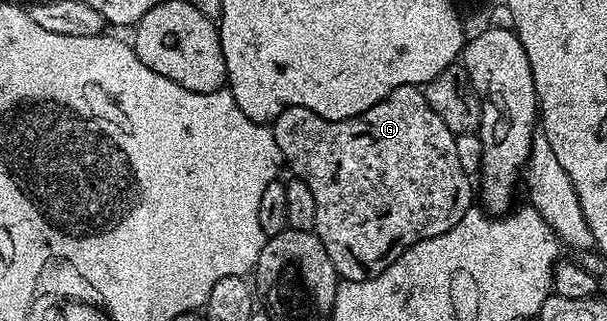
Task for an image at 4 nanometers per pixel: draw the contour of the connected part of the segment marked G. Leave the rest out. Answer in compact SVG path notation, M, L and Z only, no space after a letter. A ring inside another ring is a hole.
M413 84L400 86L388 93L383 100L376 102L376 106L364 110L364 114L356 114L352 118L344 118L343 120L320 118L320 114L308 110L305 106L285 108L272 121L272 131L276 138L276 146L280 146L280 154L285 167L291 168L294 171L291 173L297 179L302 180L308 186L308 190L312 190L312 198L316 198L314 232L320 238L320 242L324 242L324 250L328 250L328 258L332 258L332 266L336 266L338 275L343 281L371 280L372 277L378 276L385 268L392 266L392 262L402 260L409 253L406 251L410 247L413 249L415 246L421 245L424 240L443 236L445 232L452 230L452 226L456 226L456 222L460 222L460 218L464 218L464 214L472 206L472 200L470 200L472 180L466 175L466 171L462 169L460 161L458 161L456 134L452 130L448 130L448 126L444 126L440 114L436 114L436 110L432 110L432 106L428 106L425 91L421 87Z

